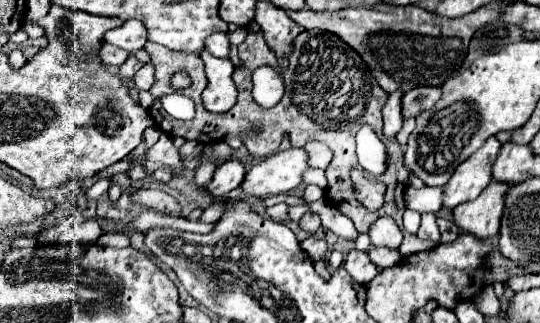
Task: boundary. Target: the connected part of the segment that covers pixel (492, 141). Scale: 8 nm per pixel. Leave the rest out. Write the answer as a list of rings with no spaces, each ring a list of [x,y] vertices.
[[[492,136],[480,150],[476,150],[454,170],[452,178],[444,184],[444,208],[456,208],[458,204],[474,200],[490,184],[492,174],[488,172],[488,166],[492,166],[492,160],[496,160],[496,152],[500,152],[500,148],[500,142]]]

